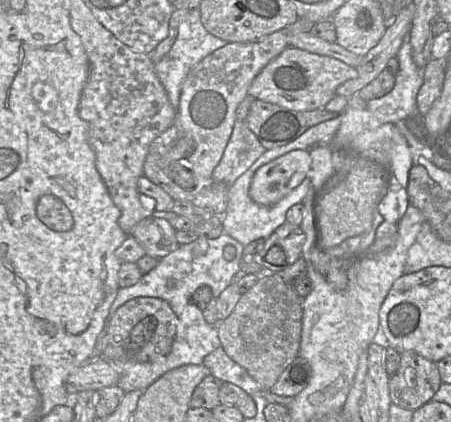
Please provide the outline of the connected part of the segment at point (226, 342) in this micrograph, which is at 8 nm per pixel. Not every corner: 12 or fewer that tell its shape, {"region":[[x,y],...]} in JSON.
{"region":[[263,272],[217,326],[270,390],[299,355],[303,300]]}

